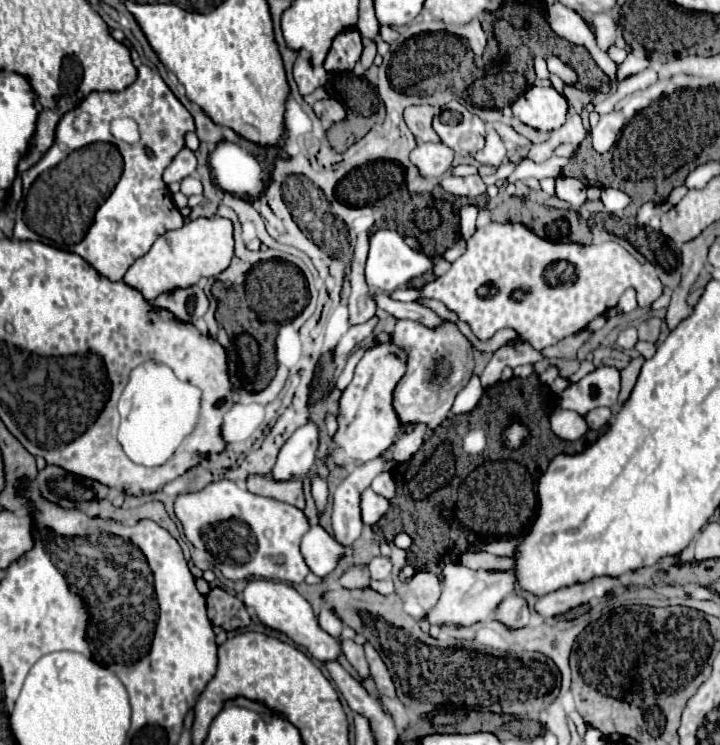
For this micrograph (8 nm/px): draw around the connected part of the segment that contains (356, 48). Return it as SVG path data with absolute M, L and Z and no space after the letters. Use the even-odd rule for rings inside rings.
M356 29L344 31L338 35L330 47L330 53L324 61L324 69L328 73L340 73L340 71L352 71L354 65L360 61L362 53L362 41L360 33Z

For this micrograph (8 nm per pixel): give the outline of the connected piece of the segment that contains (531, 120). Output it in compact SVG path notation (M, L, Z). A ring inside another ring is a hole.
M530 87L514 101L512 113L538 131L552 131L564 123L566 99L552 87Z

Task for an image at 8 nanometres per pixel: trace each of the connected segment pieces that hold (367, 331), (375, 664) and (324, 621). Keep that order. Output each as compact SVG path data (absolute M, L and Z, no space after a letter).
M372 317L370 321L366 321L366 323L362 323L362 325L352 325L348 331L346 331L346 339L342 337L342 341L336 345L336 349L334 349L334 353L336 355L344 355L344 353L350 353L354 347L356 347L356 343L360 343L360 341L364 341L366 337L370 337L372 335L372 331L374 331L374 325L378 323L378 319L376 317Z
M364 643L364 651L366 651L366 661L368 661L368 665L370 665L370 675L374 677L380 695L396 697L396 689L394 689L392 677L390 677L388 669L386 669L382 657L378 655L378 651L376 651L370 643Z
M326 607L320 615L318 615L318 625L326 631L326 633L330 633L332 637L340 637L340 631L342 631L342 623L340 623L340 619L334 615L334 611L330 611L330 607Z

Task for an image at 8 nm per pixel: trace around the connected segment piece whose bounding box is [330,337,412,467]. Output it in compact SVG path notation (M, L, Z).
M392 337L388 341L368 347L364 357L358 361L354 379L340 399L340 415L338 415L340 427L334 437L334 447L330 449L330 459L340 467L348 467L356 463L362 465L370 459L388 453L394 441L402 433L412 429L412 425L400 421L392 403L394 389L406 373L406 361L408 361L408 351L396 345Z

